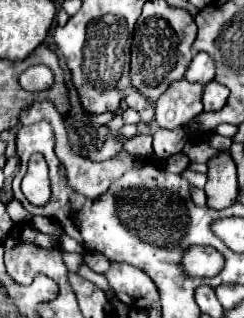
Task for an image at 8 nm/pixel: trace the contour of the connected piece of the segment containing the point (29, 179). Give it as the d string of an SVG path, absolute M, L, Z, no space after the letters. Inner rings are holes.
M41 154L31 156L21 190L23 190L25 198L34 206L45 206L51 200L49 166L47 166L47 162L45 162L45 158Z

